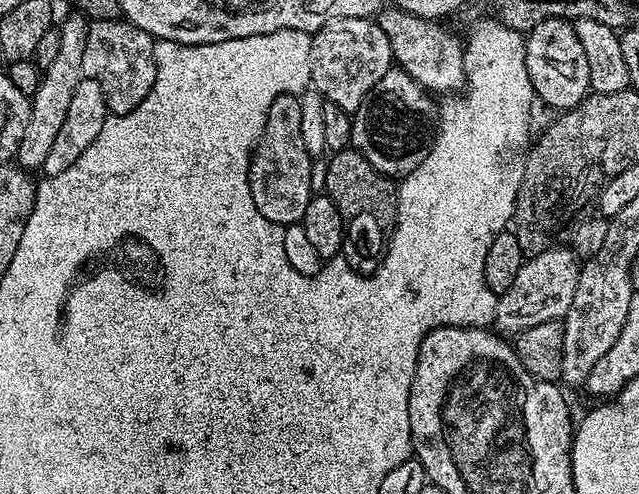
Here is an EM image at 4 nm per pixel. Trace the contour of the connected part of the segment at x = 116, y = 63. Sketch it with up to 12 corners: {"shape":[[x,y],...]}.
{"shape":[[122,17],[88,26],[83,73],[110,114],[129,113],[157,77],[149,33]]}

